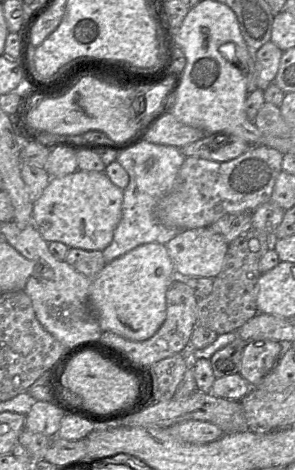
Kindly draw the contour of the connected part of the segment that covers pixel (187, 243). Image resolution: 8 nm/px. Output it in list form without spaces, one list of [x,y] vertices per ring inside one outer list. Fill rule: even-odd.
[[[209,227],[182,230],[166,248],[177,277],[215,278],[222,270],[229,244]]]

